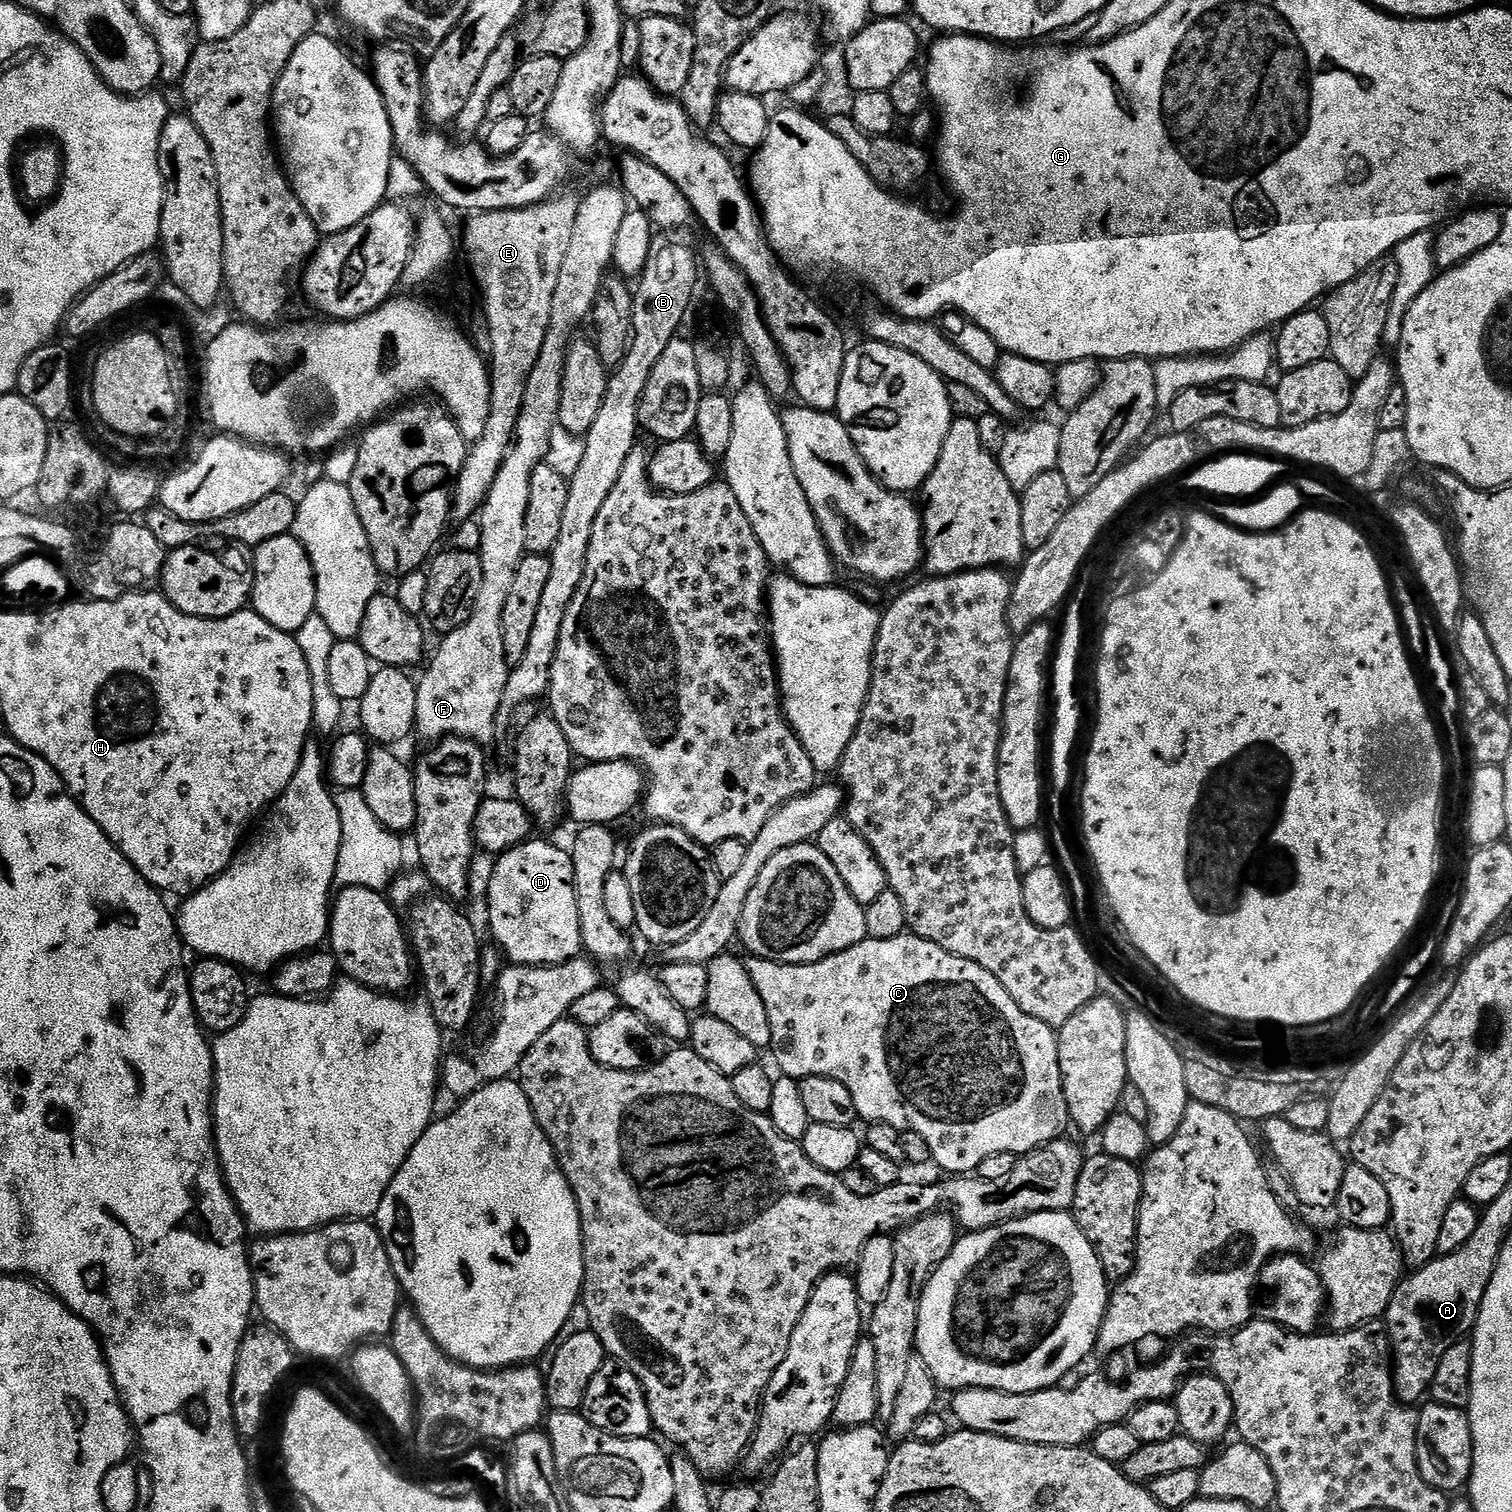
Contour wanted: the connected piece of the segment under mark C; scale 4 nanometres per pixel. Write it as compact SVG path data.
M905 934L889 940L869 940L865 938L861 944L850 946L850 950L842 950L838 954L828 956L813 964L779 964L773 960L764 960L760 956L749 955L744 960L746 970L758 990L762 994L762 1006L766 1006L766 1018L770 1022L770 1053L776 1059L779 1071L791 1080L805 1080L807 1076L834 1078L850 1090L850 1098L854 1098L857 1117L868 1124L886 1124L894 1126L901 1133L914 1131L922 1134L928 1146L935 1166L945 1168L948 1174L972 1174L976 1167L990 1154L1006 1154L1013 1152L1019 1158L1041 1148L1043 1144L1057 1139L1064 1127L1069 1127L1068 1107L1064 1093L1064 1075L1060 1069L1058 1058L1058 1032L1046 1022L1038 1022L1038 1018L1030 1018L1002 990L1002 982L990 974L990 970L982 970L974 962L966 958L958 958L942 946L921 936Z

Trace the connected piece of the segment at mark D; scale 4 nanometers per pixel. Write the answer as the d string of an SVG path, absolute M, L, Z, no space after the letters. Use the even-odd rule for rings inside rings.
M529 838L517 848L510 848L495 857L492 877L488 880L488 928L492 931L495 947L513 965L539 968L550 964L565 964L581 955L584 943L580 929L578 894L574 890L574 862L567 847L547 844Z

